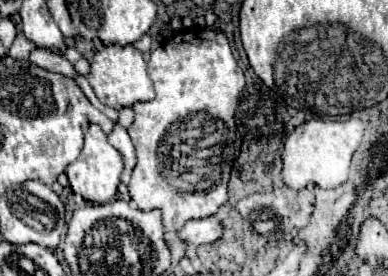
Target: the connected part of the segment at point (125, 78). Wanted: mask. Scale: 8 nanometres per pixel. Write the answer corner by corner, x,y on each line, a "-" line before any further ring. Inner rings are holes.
107,44
101,52
97,52
91,60
91,72
89,72
87,80
93,86
97,98
113,110
121,110
121,108
133,106
135,102
147,102
147,100
155,98
153,82
147,76
145,60
143,60
141,52
135,50
131,44
129,46

